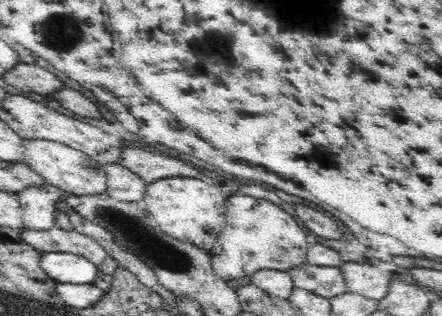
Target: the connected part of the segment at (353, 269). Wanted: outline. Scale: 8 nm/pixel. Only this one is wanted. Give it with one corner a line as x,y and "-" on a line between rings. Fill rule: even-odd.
344,262
341,266
347,289
365,297
382,300
388,294
390,278
368,264

